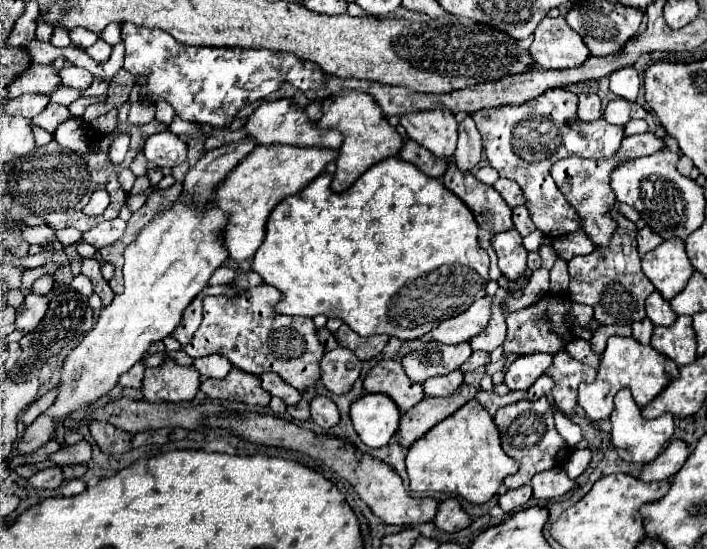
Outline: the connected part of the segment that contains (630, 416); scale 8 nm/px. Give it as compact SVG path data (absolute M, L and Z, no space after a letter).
M622 388L616 396L614 396L614 412L610 416L610 422L612 422L612 444L614 448L618 450L620 458L626 460L626 462L652 462L666 446L666 442L672 438L674 434L674 418L672 414L662 414L662 418L656 418L656 420L646 420L642 418L640 414L640 408L638 404L634 402L630 390Z

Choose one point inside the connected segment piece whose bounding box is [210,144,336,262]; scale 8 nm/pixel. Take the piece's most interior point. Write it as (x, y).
(265, 177)

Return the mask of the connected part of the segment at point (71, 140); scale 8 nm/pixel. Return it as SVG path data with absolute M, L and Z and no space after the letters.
M70 118L68 122L62 122L58 126L58 130L54 132L54 138L60 146L64 148L80 148L82 154L86 156L88 150L90 150L90 142L88 142L88 136L84 136L86 128L82 124L80 118Z

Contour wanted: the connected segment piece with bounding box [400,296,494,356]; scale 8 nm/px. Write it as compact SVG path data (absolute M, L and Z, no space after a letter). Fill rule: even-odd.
M484 296L478 302L474 302L474 306L470 306L470 310L466 310L460 316L448 318L446 322L442 322L436 330L432 330L430 334L426 334L420 340L412 340L408 344L404 344L400 348L400 356L404 356L408 350L418 348L422 342L426 340L438 340L444 344L460 344L460 342L470 342L472 336L480 334L480 330L484 330L488 326L488 320L492 316L492 306L494 306L494 296Z

